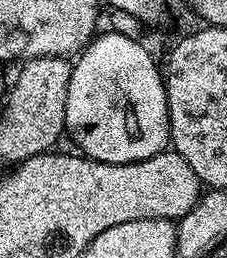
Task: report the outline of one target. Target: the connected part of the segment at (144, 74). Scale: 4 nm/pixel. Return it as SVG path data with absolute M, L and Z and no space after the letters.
M110 31L100 32L92 40L91 44L74 58L71 78L69 79L69 99L65 99L65 133L69 138L75 140L75 145L80 154L89 157L93 161L101 163L117 163L118 165L128 165L149 159L153 155L164 152L168 148L171 139L171 124L169 123L169 107L167 106L167 83L164 70L155 62L155 57L143 46L142 40L134 41L120 33Z

